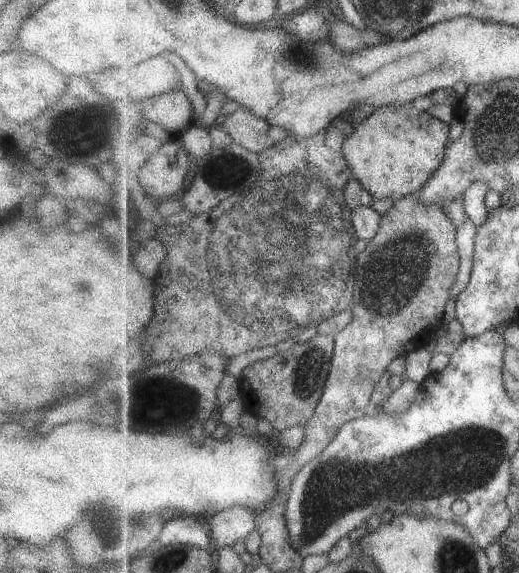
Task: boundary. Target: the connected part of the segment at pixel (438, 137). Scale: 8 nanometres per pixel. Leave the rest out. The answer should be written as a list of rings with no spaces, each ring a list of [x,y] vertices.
[[[412,105],[383,106],[361,121],[355,133],[347,138],[344,154],[353,168],[354,177],[376,200],[401,200],[417,195],[444,164],[450,146],[451,125]]]

